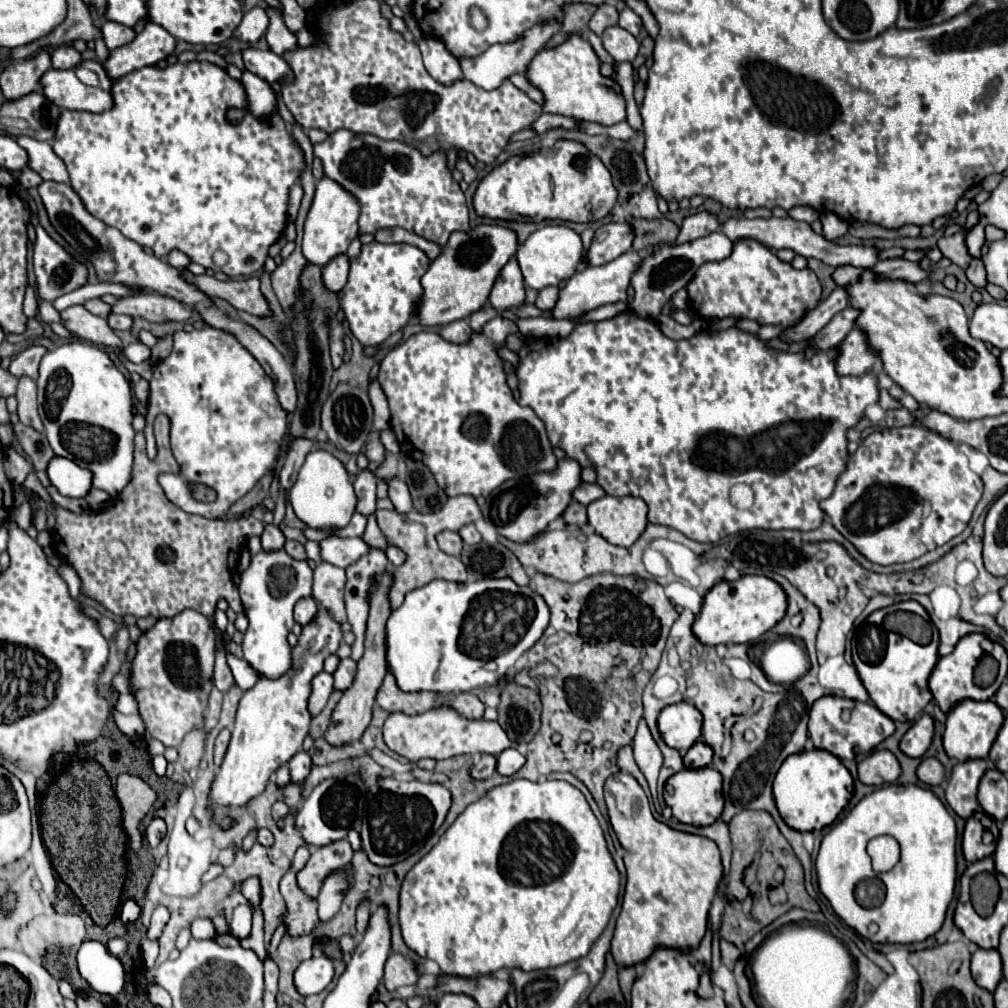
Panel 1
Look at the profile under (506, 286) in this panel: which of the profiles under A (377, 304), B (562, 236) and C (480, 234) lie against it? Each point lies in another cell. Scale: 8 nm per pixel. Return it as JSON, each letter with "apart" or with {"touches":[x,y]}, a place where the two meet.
{"A":"apart","B":{"touches":[521,270]},"C":{"touches":[496,279]}}

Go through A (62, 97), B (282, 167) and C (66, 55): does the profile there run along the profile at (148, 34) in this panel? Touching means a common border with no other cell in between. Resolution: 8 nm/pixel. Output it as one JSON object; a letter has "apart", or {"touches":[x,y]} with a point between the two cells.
{"A":{"touches":[106,71]},"B":{"touches":[135,70]},"C":"apart"}

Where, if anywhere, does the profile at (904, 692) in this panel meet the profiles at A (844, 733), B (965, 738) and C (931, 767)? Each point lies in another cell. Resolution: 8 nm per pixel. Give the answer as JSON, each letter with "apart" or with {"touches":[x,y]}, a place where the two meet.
{"A":{"touches":[881,712]},"B":"apart","C":"apart"}

